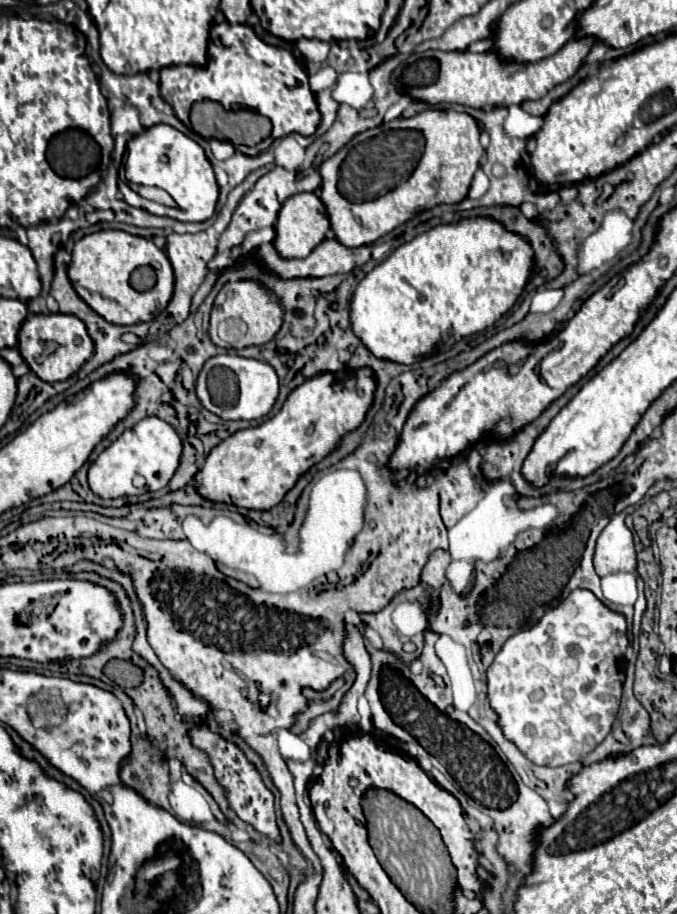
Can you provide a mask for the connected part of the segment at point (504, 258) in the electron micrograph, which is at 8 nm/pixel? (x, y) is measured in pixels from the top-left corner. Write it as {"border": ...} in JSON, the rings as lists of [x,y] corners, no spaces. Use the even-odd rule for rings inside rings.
{"border":[[[479,217],[463,219],[457,225],[437,225],[427,233],[417,235],[413,241],[397,247],[383,263],[361,279],[349,307],[351,329],[377,359],[413,365],[421,357],[431,355],[433,349],[451,349],[455,341],[493,325],[521,295],[523,285],[529,281],[531,267],[531,245],[523,237],[509,233],[501,223]],[[479,235],[485,235],[481,241],[489,243],[481,247]]]}

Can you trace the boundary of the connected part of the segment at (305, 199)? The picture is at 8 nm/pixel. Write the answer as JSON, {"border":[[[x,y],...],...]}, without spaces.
{"border":[[[299,193],[289,197],[285,205],[281,207],[277,223],[275,223],[273,245],[283,259],[303,259],[325,239],[329,229],[331,229],[329,219],[321,199],[315,193]]]}

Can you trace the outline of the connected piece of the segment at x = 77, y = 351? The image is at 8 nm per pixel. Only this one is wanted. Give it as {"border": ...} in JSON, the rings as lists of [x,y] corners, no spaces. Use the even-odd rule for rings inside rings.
{"border":[[[29,313],[19,331],[19,351],[39,379],[47,383],[55,383],[55,381],[69,379],[73,373],[81,369],[81,365],[93,355],[93,341],[87,333],[85,323],[75,315]]]}

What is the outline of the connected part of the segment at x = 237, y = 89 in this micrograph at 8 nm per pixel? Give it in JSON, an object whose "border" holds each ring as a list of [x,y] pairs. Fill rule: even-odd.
{"border":[[[227,21],[213,24],[209,38],[207,65],[171,65],[161,69],[161,97],[175,109],[177,117],[187,127],[191,103],[211,99],[221,103],[225,109],[237,109],[237,105],[241,105],[271,119],[272,135],[253,147],[236,147],[237,151],[245,155],[255,156],[262,153],[270,148],[275,139],[289,133],[315,133],[321,113],[317,109],[315,95],[309,89],[308,74],[291,51],[263,43],[246,24],[229,25]]]}

